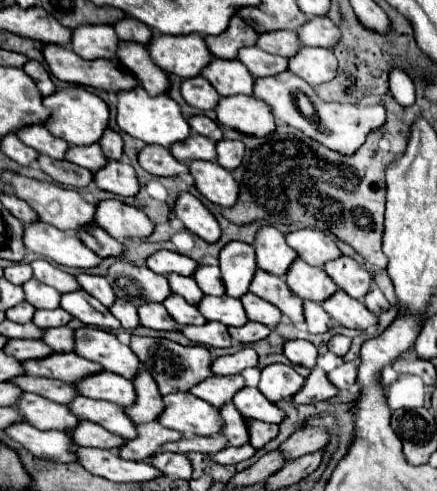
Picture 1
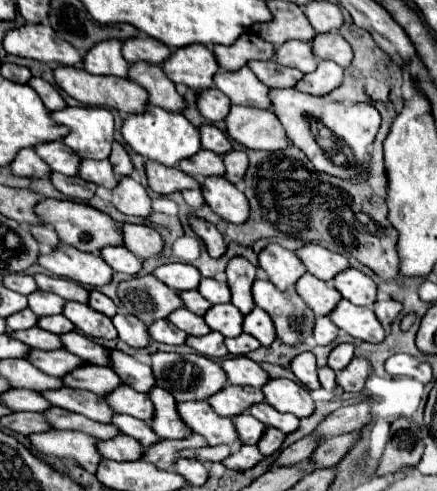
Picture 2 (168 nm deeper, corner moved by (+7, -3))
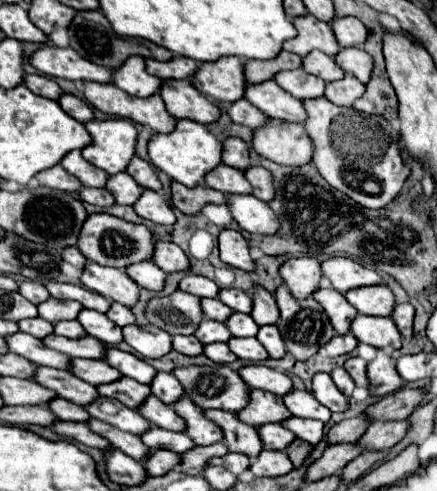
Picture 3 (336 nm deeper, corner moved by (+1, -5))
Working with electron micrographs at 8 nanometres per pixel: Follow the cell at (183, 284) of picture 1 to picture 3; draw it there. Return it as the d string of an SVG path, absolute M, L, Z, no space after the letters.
M201 298L203 316L209 320L225 322L231 316L231 308L227 308L219 298Z

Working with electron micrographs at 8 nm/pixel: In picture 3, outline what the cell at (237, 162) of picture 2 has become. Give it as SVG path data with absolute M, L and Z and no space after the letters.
M249 166L247 170L243 170L243 174L253 188L253 192L251 192L253 196L257 196L259 200L265 200L265 202L269 202L273 198L271 172L267 172L263 166Z

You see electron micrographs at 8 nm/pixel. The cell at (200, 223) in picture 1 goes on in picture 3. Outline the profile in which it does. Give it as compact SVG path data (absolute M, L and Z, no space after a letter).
M221 230L219 234L219 256L221 262L241 268L241 270L253 270L253 260L249 256L249 246L241 232L237 230Z

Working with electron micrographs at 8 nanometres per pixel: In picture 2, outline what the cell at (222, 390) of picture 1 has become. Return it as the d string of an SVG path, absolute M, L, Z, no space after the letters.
M227 384L225 390L221 390L221 394L215 394L213 398L209 398L209 404L219 416L231 418L231 416L239 416L241 412L249 410L251 406L255 406L263 400L265 400L265 396L259 388Z

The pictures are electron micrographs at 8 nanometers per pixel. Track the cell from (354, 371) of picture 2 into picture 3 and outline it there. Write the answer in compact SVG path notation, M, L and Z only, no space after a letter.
M377 350L375 360L367 364L367 380L367 390L371 396L387 396L405 384L403 378L397 374L391 356L385 350Z

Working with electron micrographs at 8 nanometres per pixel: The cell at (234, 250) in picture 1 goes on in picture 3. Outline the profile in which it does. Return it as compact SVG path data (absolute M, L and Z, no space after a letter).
M255 284L253 292L251 292L251 300L253 300L251 316L259 326L277 324L279 308L277 308L277 302L275 302L275 298L273 298L273 294L269 290L265 290L263 286Z

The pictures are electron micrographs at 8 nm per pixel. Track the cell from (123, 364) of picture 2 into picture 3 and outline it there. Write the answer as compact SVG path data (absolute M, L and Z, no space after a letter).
M157 372L155 380L149 386L151 386L151 392L165 404L173 404L183 396L183 388L171 372Z

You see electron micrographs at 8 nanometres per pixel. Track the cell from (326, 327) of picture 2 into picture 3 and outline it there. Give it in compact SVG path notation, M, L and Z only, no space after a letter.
M335 334L327 344L325 344L325 350L329 356L339 356L339 354L351 354L357 346L357 340L353 334Z

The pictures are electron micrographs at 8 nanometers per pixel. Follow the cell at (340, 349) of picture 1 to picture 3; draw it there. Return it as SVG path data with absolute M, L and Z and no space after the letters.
M349 356L343 368L349 372L349 376L353 378L353 382L355 382L357 386L363 386L363 388L367 388L365 366L367 366L367 362L365 362L363 358L359 358L359 356Z

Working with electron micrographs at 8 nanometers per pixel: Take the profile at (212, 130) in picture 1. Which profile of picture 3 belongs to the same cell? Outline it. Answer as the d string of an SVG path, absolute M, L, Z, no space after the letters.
M227 136L223 140L223 164L235 166L239 170L249 166L249 146L235 136Z

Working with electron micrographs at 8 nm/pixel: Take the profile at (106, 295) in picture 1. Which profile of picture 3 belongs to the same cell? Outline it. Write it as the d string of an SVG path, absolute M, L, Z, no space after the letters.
M111 302L111 308L105 312L117 326L127 326L127 324L135 324L135 318L133 318L133 314L131 314L131 310L129 308L123 308L123 304L115 304L115 302Z

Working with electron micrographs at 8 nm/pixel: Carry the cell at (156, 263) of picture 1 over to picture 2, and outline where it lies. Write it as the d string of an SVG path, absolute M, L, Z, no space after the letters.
M183 262L159 266L153 274L161 282L165 282L169 288L179 290L179 292L183 292L183 290L197 290L199 280L201 280L201 272L195 266L183 264Z

